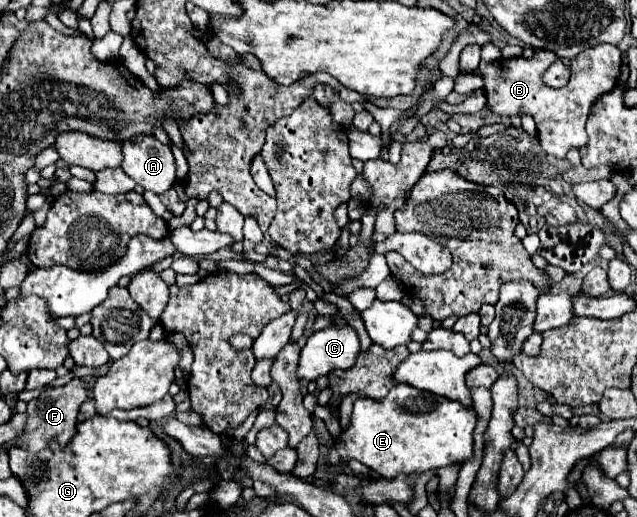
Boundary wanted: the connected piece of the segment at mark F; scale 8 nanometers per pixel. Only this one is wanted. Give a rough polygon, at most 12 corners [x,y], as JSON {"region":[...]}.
{"region":[[84,379],[42,391],[28,403],[16,445],[38,451],[54,437],[70,443]]}

